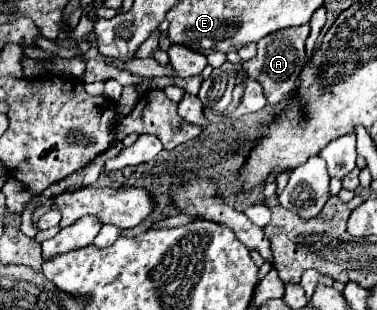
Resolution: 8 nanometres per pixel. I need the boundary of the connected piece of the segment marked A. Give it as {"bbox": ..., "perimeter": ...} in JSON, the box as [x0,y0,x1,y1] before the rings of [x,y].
{"bbox":[244,24,310,104],"perimeter":[[[302,24],[298,28],[284,28],[282,32],[274,32],[270,36],[264,36],[258,42],[258,54],[244,62],[244,70],[248,72],[250,78],[258,80],[264,88],[264,96],[268,104],[280,104],[288,98],[292,88],[296,88],[296,80],[300,76],[300,70],[306,64],[306,54],[304,54],[304,42],[310,34],[310,24]]]}

